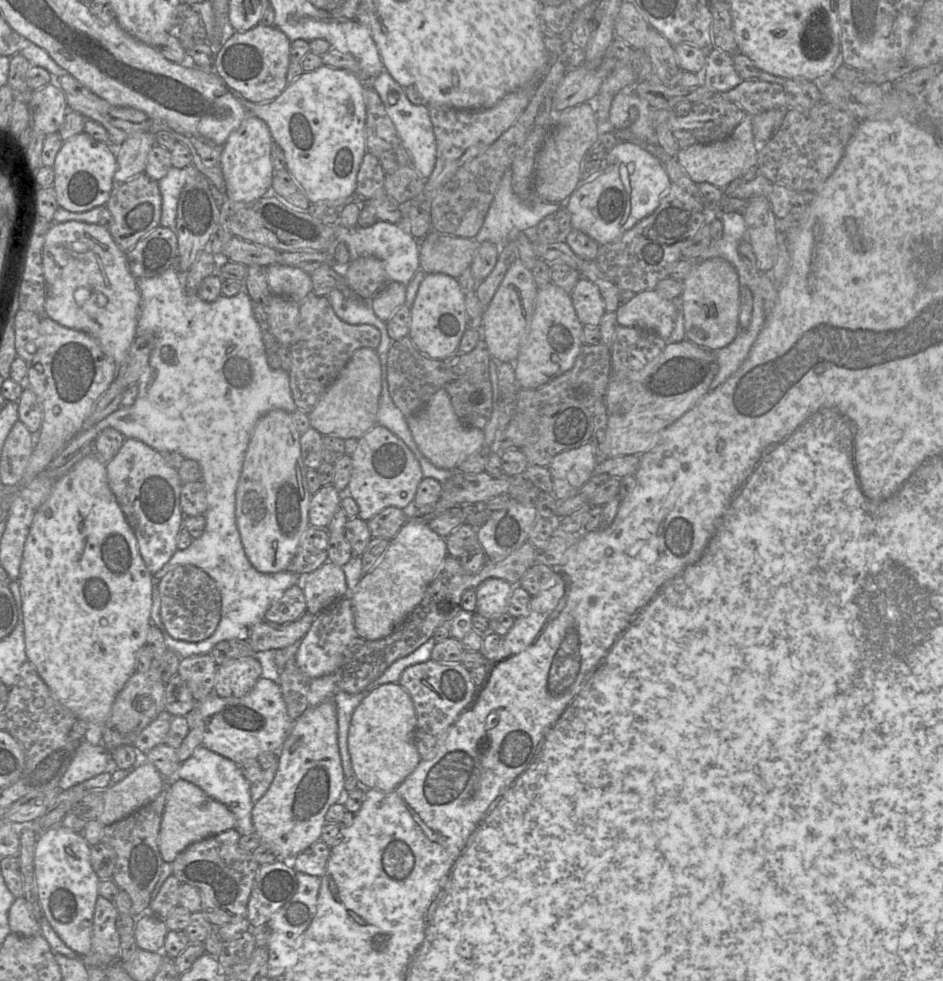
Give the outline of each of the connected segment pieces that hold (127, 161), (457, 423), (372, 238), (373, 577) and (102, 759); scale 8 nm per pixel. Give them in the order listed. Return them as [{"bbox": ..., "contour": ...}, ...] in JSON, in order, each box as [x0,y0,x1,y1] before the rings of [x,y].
[{"bbox":[114,133,156,184],"contour":[[[134,133],[116,148],[117,169],[114,183],[119,184],[144,173],[148,154],[156,144],[155,135]]]},{"bbox":[406,389,484,469],"contour":[[[445,389],[435,392],[420,413],[406,418],[418,449],[437,468],[457,469],[471,454],[484,445],[484,431],[462,424]]]},{"bbox":[327,220,427,309],"contour":[[[379,220],[367,228],[358,226],[347,228],[338,223],[327,225],[334,225],[333,228],[337,240],[347,245],[350,261],[363,256],[373,256],[380,259],[384,264],[388,282],[399,282],[406,286],[405,305],[411,309],[418,288],[427,274],[420,270],[419,244],[421,240],[417,240],[412,235],[405,233],[397,224]]]},{"bbox":[350,520,447,640],"contour":[[[407,520],[378,563],[350,592],[358,636],[366,640],[389,636],[422,601],[447,555],[446,539],[431,530],[428,523]]]},{"bbox":[59,740,109,790],"contour":[[[80,740],[73,759],[59,781],[59,787],[66,790],[106,772],[108,762],[109,753],[103,745],[94,746]]]}]

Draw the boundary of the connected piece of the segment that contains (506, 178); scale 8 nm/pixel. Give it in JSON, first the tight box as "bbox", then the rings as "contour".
{"bbox":[475,169,561,250],"contour":[[[507,169],[497,187],[493,201],[486,214],[484,223],[475,237],[479,244],[490,241],[496,244],[500,250],[519,233],[524,230],[536,227],[546,217],[553,217],[561,204],[543,202],[540,200],[534,203],[525,203],[519,199],[512,189],[512,170]]]}

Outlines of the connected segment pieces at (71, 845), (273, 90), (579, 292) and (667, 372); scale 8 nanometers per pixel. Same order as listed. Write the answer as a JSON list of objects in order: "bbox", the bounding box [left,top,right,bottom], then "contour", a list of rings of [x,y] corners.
[{"bbox":[34,825,100,956],"contour":[[[57,825],[38,835],[34,849],[34,871],[43,915],[66,946],[80,956],[85,956],[91,949],[93,917],[99,896],[100,879],[91,865],[90,847],[82,833]]]},{"bbox":[215,24,291,103],"contour":[[[261,24],[246,32],[235,32],[217,52],[215,72],[240,99],[252,103],[270,102],[287,88],[291,40],[275,26]]]},{"bbox":[570,277,606,327],"contour":[[[580,277],[570,293],[573,308],[583,326],[599,327],[606,312],[598,287],[584,277]]]},{"bbox":[597,339,718,459],"contour":[[[684,339],[681,342],[666,343],[663,352],[639,371],[626,377],[611,375],[605,394],[607,429],[603,442],[597,446],[598,454],[602,459],[609,459],[646,453],[657,441],[662,431],[695,407],[709,392],[717,371],[718,362],[711,350],[701,348]]]}]

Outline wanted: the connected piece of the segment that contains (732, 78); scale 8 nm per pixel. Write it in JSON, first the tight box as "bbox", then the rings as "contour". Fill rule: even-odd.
{"bbox":[695,48,743,92],"contour":[[[719,48],[707,52],[704,69],[695,74],[699,76],[700,86],[716,92],[729,91],[743,81],[734,68],[732,55]]]}

